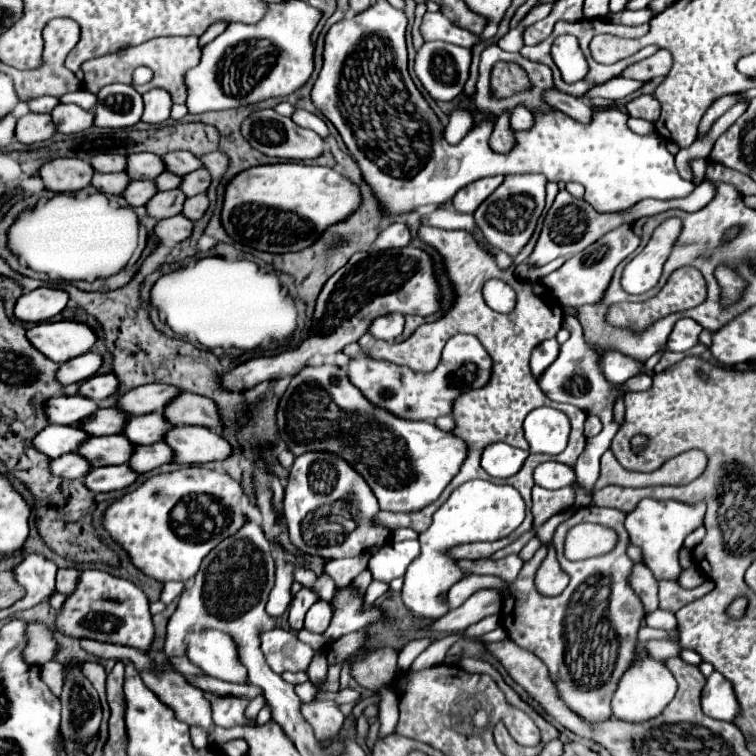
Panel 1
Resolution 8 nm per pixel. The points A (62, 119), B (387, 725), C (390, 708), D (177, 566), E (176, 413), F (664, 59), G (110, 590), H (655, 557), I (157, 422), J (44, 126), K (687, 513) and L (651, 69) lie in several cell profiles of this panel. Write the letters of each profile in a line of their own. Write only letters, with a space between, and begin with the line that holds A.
A
B C
D
E
F L
G
H K
I
J

